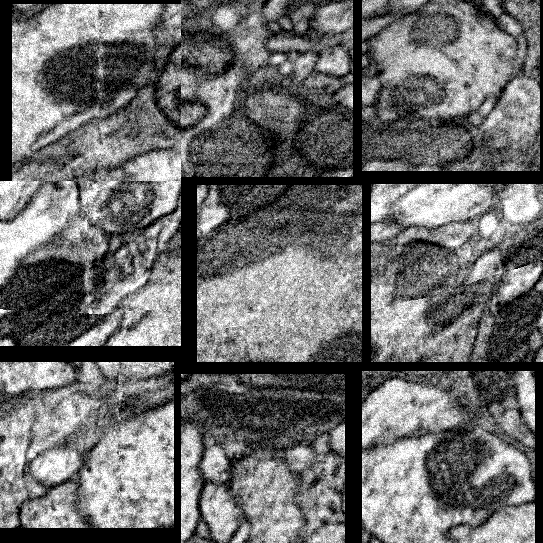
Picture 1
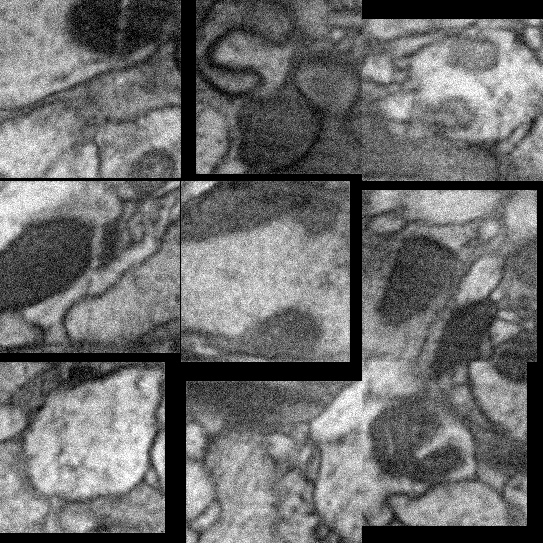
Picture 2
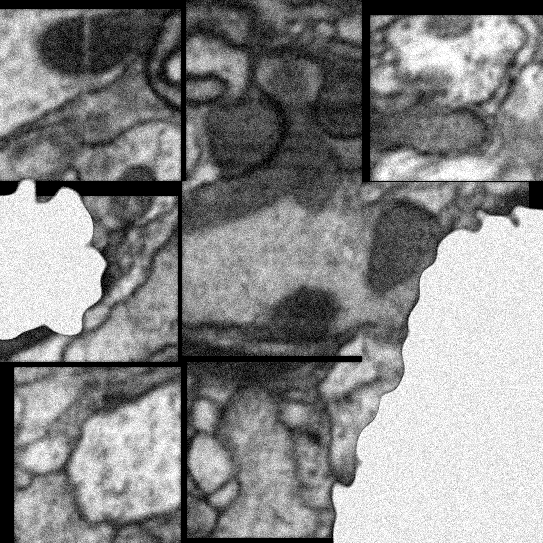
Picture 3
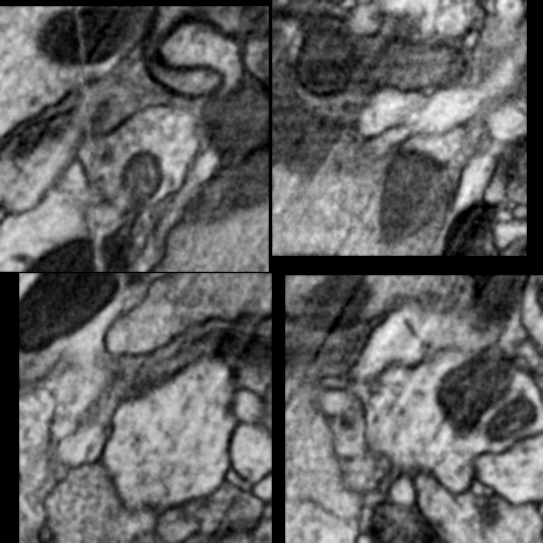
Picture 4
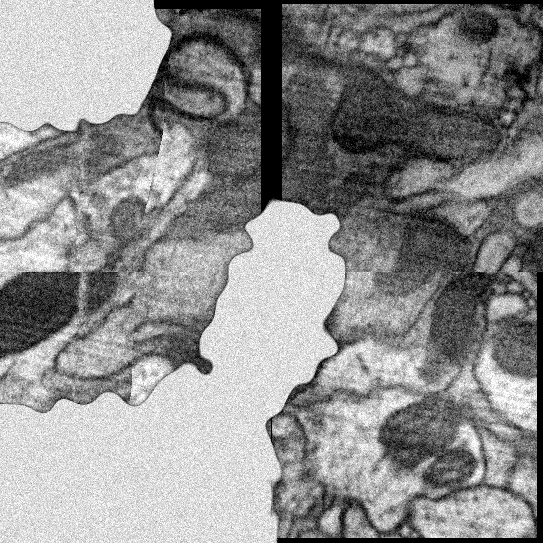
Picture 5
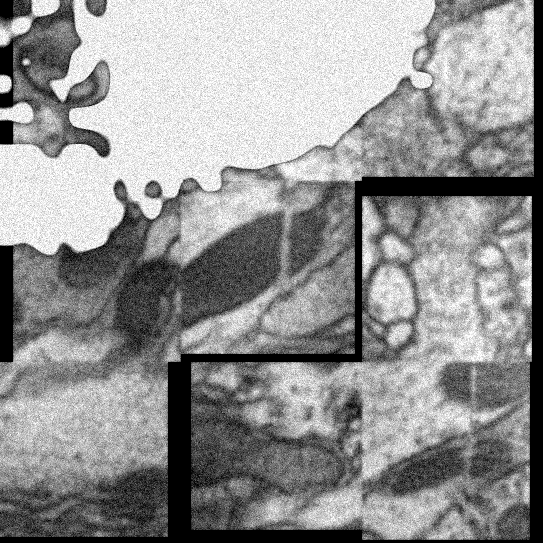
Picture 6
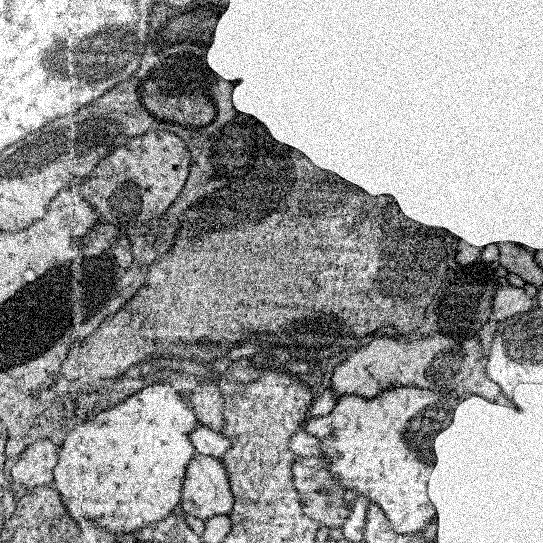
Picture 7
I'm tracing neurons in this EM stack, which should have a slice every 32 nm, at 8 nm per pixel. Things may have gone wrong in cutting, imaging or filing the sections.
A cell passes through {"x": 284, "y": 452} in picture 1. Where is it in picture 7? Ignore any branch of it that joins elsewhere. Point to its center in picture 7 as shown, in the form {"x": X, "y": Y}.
{"x": 302, "y": 444}

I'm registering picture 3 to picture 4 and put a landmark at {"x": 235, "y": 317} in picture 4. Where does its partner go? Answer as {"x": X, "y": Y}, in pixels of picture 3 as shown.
{"x": 198, "y": 325}

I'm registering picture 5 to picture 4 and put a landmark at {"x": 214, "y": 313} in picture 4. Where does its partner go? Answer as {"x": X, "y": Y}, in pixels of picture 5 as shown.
{"x": 169, "y": 316}

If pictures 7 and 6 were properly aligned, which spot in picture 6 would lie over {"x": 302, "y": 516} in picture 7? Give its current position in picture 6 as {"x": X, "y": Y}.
{"x": 485, "y": 330}

